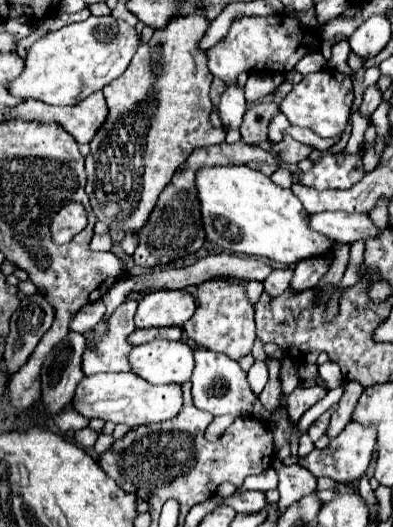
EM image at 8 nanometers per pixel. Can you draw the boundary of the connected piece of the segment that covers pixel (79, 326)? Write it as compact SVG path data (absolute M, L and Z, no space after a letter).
M96 300L94 304L86 304L86 308L80 308L72 316L70 330L74 330L74 332L88 332L102 320L104 314L106 314L106 306L104 306L102 300Z

